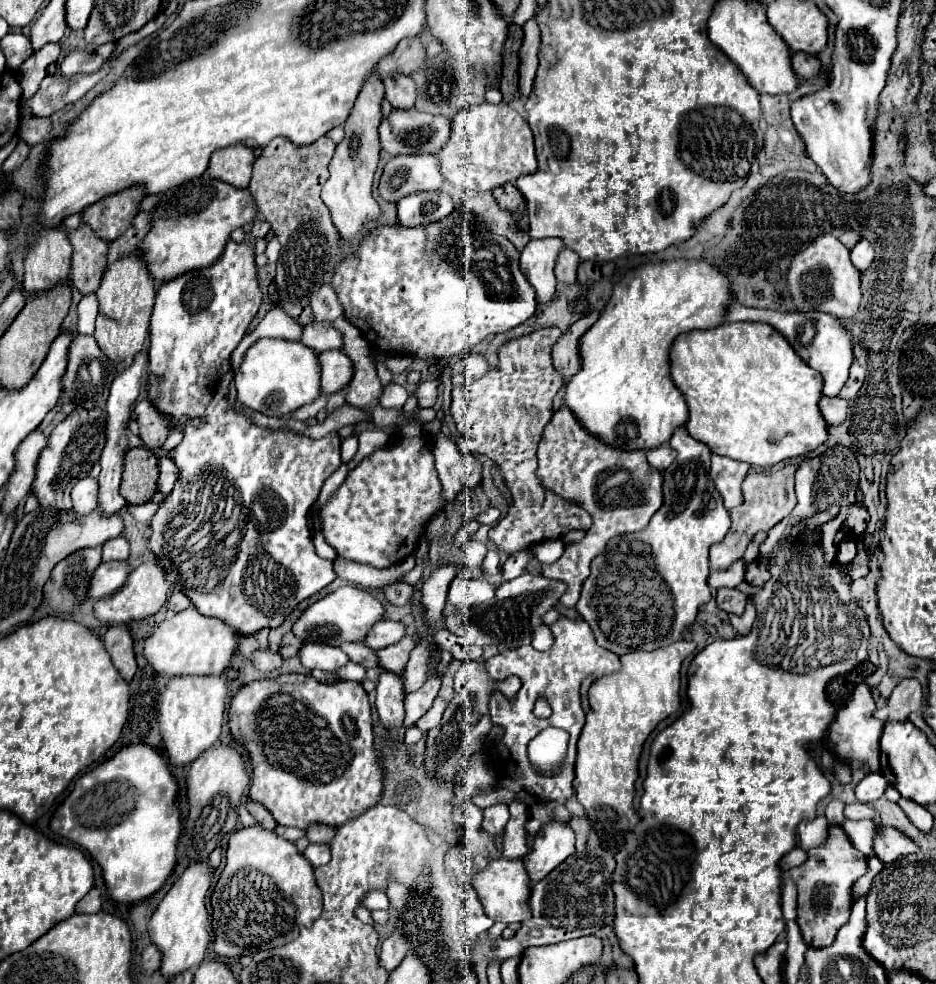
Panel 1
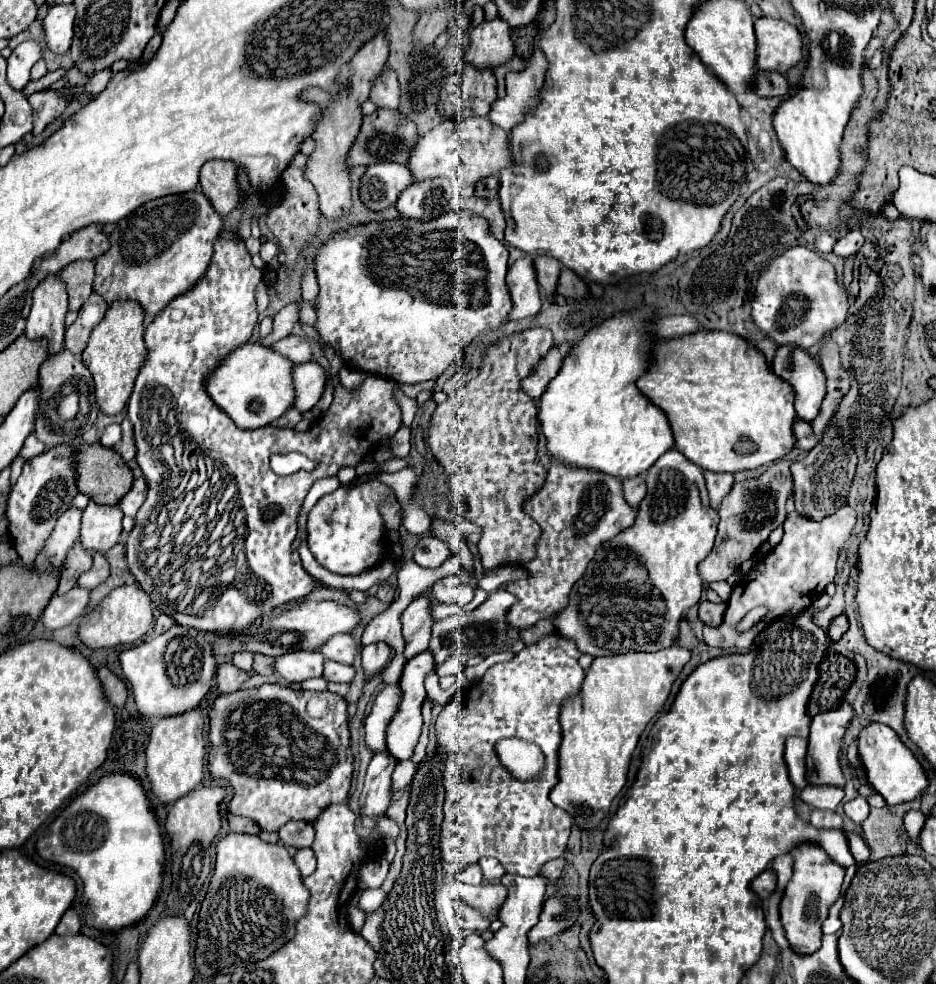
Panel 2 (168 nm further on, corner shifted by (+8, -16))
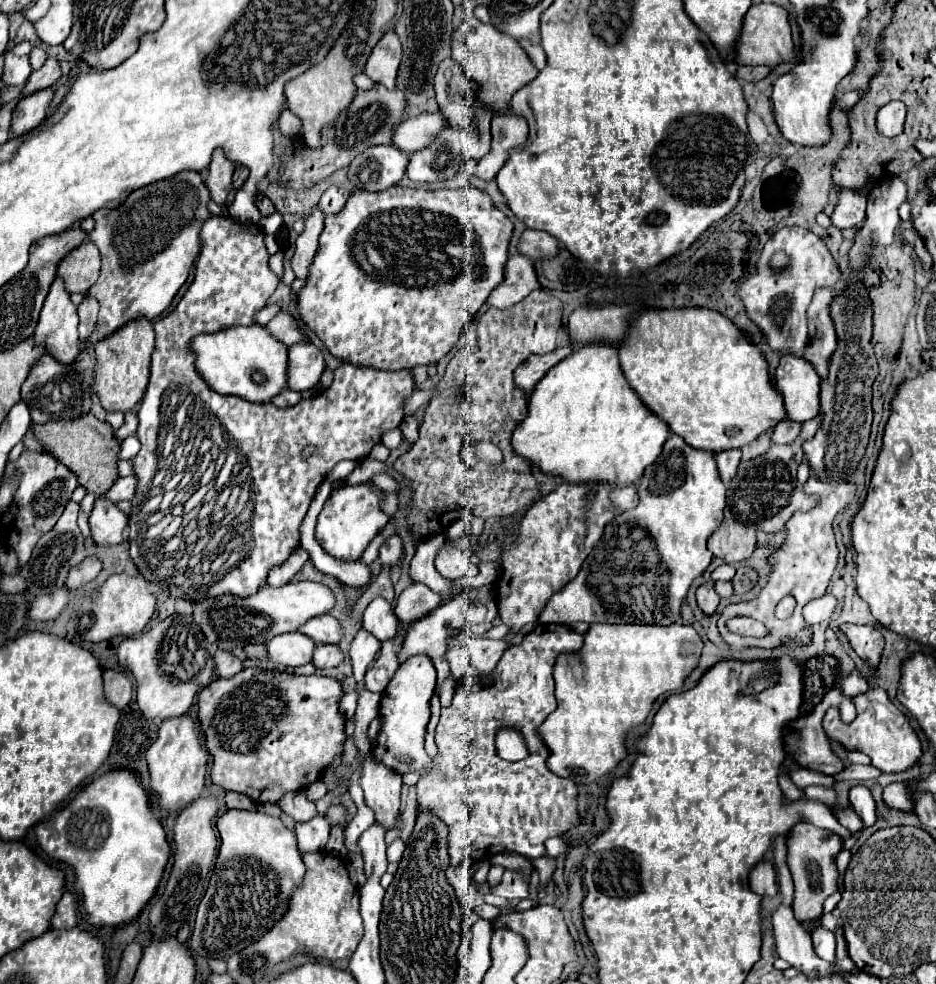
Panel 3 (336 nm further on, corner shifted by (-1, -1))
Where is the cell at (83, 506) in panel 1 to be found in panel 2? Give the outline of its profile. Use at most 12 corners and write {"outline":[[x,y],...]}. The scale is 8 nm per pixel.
{"outline":[[81,510],[57,522],[35,568],[59,568],[79,540]]}

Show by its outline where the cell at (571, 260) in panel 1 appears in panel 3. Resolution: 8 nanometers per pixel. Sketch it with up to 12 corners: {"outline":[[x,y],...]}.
{"outline":[[526,229],[518,251],[532,261],[558,255],[558,241],[544,231]]}

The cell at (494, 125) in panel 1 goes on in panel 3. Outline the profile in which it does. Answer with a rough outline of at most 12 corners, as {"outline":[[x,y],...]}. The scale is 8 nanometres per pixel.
{"outline":[[440,113],[406,117],[392,143],[406,153],[428,147],[444,127]]}

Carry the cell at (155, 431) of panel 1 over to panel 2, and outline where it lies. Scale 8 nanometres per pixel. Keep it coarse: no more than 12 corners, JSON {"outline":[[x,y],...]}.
{"outline":[[123,420],[123,440],[115,452],[125,460],[135,458],[131,420]]}

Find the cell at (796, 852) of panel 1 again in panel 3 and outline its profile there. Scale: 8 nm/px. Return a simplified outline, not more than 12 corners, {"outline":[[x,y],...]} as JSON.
{"outline":[[760,861],[750,871],[750,889],[776,895],[776,869]]}

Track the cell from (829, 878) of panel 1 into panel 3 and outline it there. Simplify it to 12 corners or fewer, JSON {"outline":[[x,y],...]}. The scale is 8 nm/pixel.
{"outline":[[808,821],[788,835],[794,915],[812,921],[838,891],[842,839]]}

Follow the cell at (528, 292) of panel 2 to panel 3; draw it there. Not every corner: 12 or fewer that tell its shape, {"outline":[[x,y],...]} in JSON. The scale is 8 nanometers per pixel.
{"outline":[[508,257],[504,281],[488,297],[496,309],[520,303],[540,283],[532,261]]}

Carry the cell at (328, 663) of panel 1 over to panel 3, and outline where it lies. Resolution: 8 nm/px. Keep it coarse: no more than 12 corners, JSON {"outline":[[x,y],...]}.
{"outline":[[302,633],[266,643],[268,657],[284,667],[310,663],[316,643]]}

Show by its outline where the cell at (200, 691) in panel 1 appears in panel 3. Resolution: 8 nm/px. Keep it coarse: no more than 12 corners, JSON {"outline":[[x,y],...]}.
{"outline":[[188,715],[166,719],[146,751],[160,809],[202,795],[208,753]]}

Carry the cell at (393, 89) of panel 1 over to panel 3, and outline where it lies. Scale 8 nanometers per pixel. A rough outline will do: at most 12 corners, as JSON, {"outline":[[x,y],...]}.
{"outline":[[386,33],[372,49],[364,73],[396,87],[402,61],[398,35]]}

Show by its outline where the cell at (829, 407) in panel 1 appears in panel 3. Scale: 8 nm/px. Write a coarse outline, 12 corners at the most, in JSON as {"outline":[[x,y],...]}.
{"outline":[[780,421],[770,441],[786,445],[800,433],[800,423]]}

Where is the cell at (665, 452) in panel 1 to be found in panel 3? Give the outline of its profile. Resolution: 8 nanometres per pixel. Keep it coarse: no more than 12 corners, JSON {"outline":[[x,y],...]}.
{"outline":[[636,487],[612,491],[610,501],[618,511],[638,505]]}

